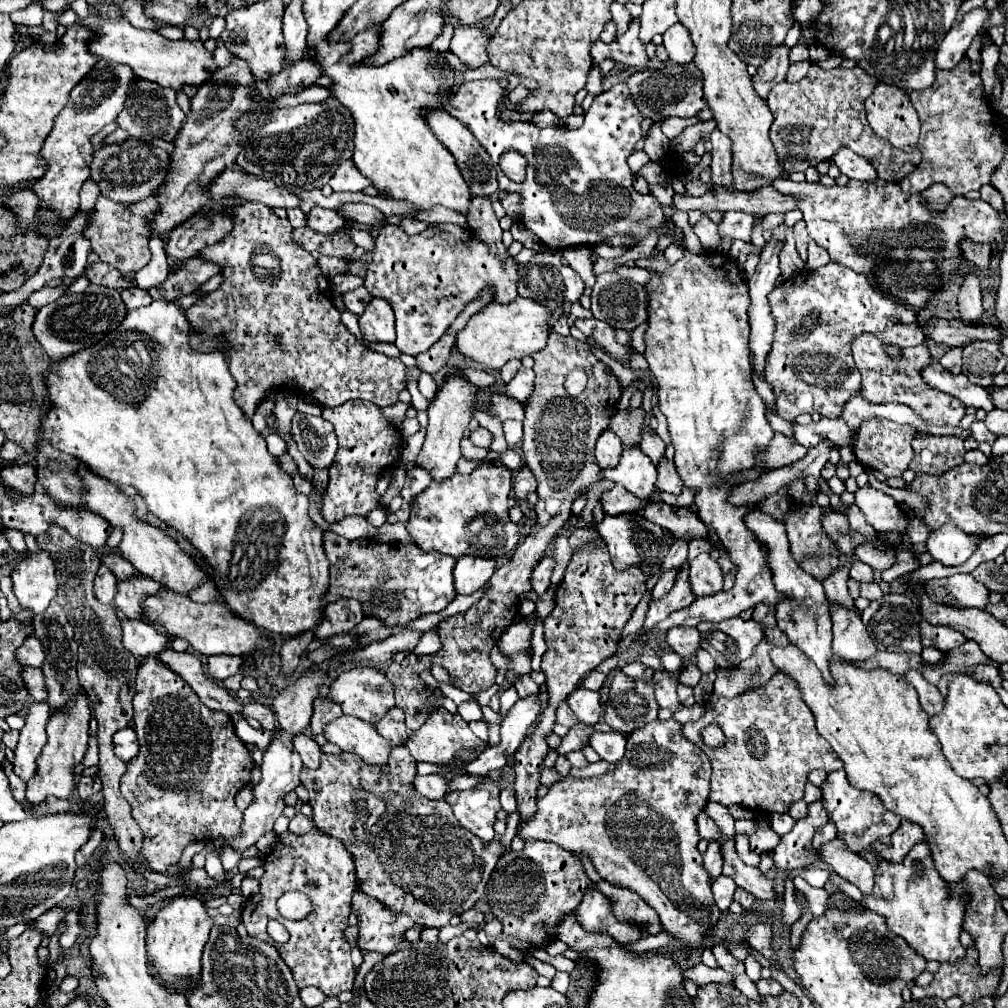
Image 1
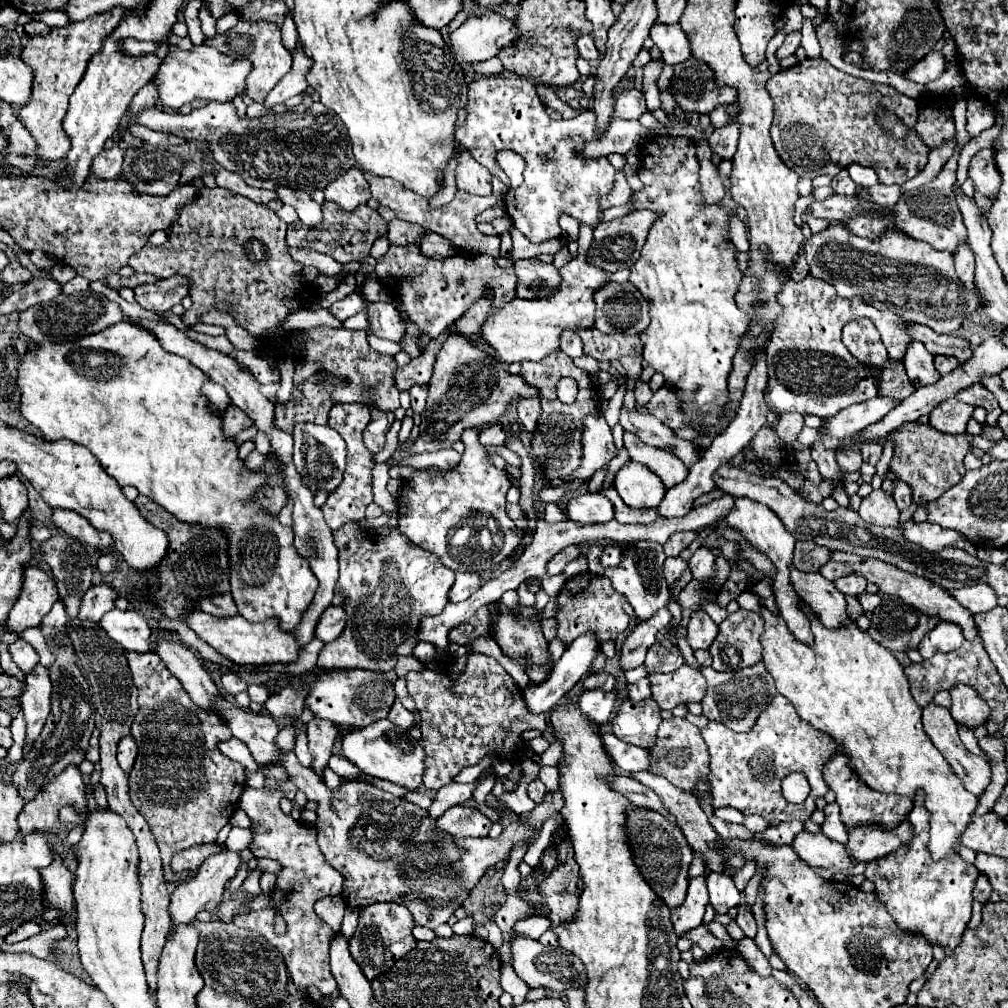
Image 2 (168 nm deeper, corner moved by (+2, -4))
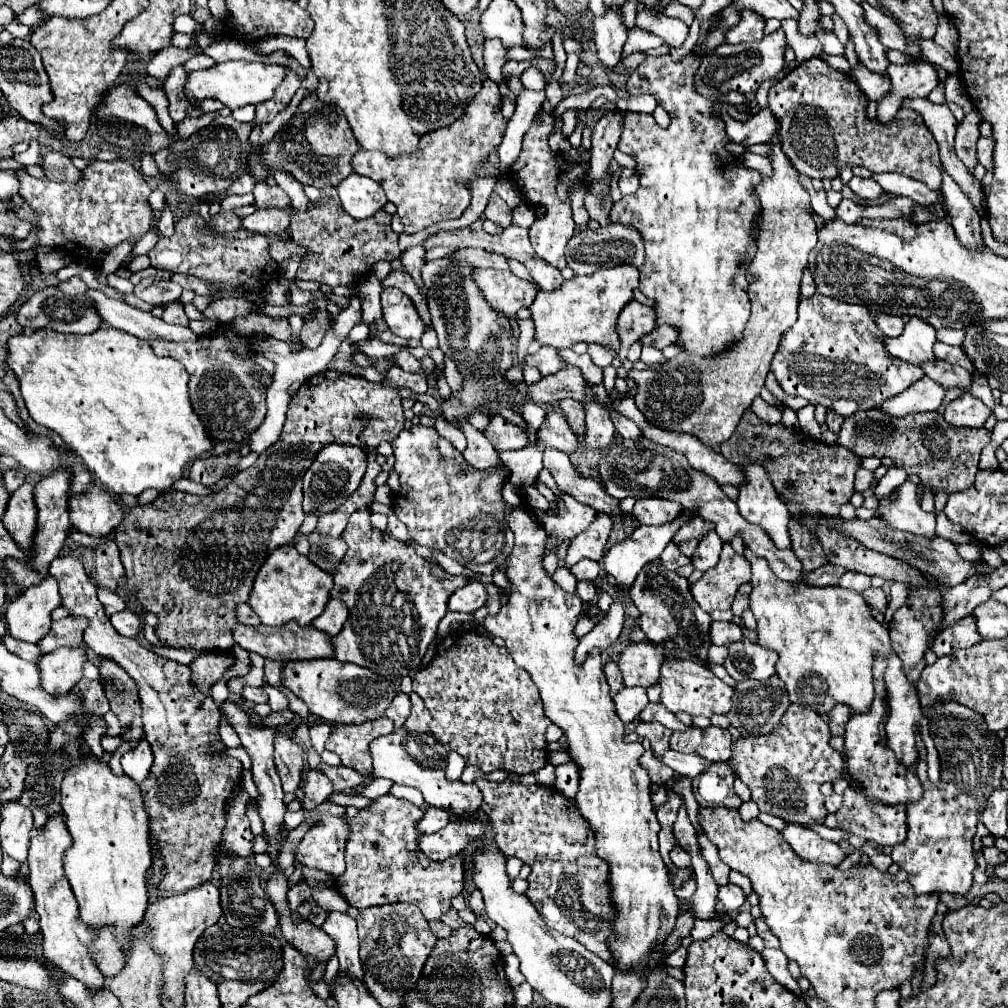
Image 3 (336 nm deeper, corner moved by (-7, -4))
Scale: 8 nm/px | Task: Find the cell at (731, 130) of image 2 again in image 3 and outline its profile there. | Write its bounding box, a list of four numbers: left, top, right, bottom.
[724,110,778,146]

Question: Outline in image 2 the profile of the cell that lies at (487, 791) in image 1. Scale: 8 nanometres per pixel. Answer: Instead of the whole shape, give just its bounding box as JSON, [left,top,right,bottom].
[437,804,491,838]

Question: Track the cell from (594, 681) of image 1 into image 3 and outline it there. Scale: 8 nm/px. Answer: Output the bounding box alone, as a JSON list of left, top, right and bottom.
[604,662,624,694]

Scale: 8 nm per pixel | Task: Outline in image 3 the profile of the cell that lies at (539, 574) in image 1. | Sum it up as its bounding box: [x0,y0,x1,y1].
[566,514,612,568]

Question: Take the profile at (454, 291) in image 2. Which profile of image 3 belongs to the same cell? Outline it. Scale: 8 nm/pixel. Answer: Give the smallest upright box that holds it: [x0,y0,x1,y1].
[472,270,538,320]

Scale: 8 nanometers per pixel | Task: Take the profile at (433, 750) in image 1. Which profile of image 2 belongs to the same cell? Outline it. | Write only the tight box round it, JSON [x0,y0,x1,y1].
[405,652,547,792]

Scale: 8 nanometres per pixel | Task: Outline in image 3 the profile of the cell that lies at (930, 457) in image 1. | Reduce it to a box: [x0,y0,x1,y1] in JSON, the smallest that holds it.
[838,410,990,494]

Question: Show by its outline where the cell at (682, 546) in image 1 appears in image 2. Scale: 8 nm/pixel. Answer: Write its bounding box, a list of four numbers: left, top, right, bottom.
[665,532,695,556]

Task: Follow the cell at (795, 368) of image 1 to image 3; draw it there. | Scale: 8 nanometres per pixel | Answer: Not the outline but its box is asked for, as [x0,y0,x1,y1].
[770,292,924,418]

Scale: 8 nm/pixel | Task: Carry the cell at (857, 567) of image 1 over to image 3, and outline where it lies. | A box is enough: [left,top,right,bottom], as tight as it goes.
[838,572,870,594]

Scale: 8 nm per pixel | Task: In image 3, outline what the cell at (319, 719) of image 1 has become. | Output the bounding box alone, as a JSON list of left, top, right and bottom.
[304,770,334,810]

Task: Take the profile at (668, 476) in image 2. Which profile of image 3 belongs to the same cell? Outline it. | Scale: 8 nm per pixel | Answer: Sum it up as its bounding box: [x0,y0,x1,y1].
[610,412,642,442]

